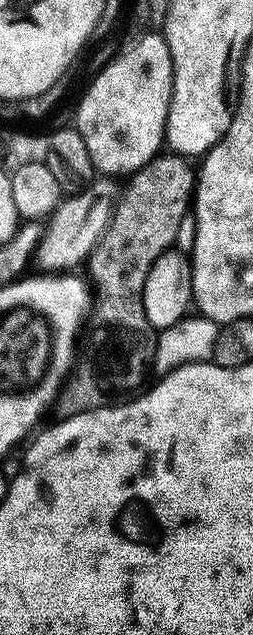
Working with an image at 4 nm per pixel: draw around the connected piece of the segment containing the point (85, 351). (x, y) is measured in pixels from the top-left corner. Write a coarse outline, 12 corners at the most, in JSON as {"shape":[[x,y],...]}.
{"shape":[[166,151],[121,186],[88,258],[92,304],[59,418],[147,384],[142,292],[196,173]]}

